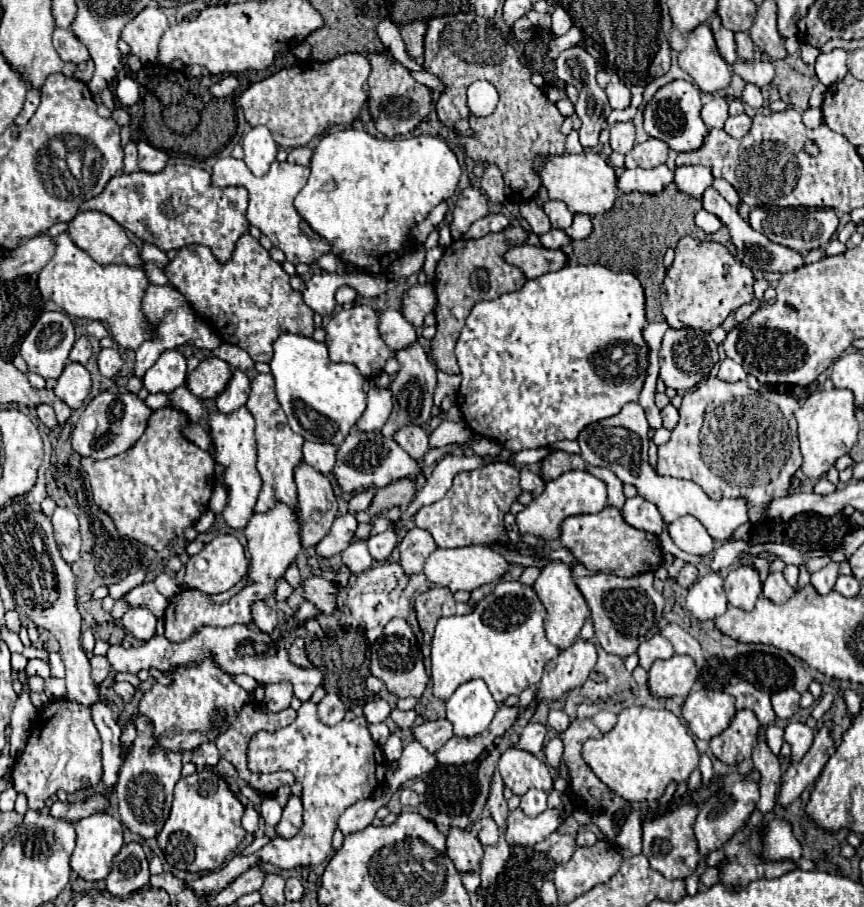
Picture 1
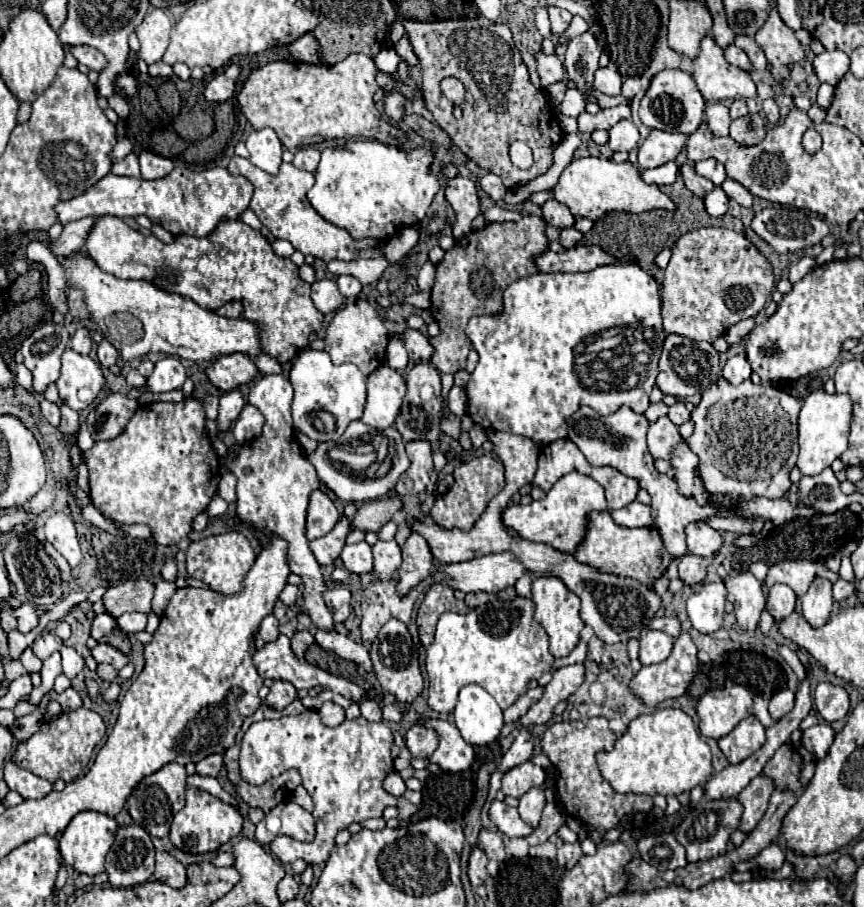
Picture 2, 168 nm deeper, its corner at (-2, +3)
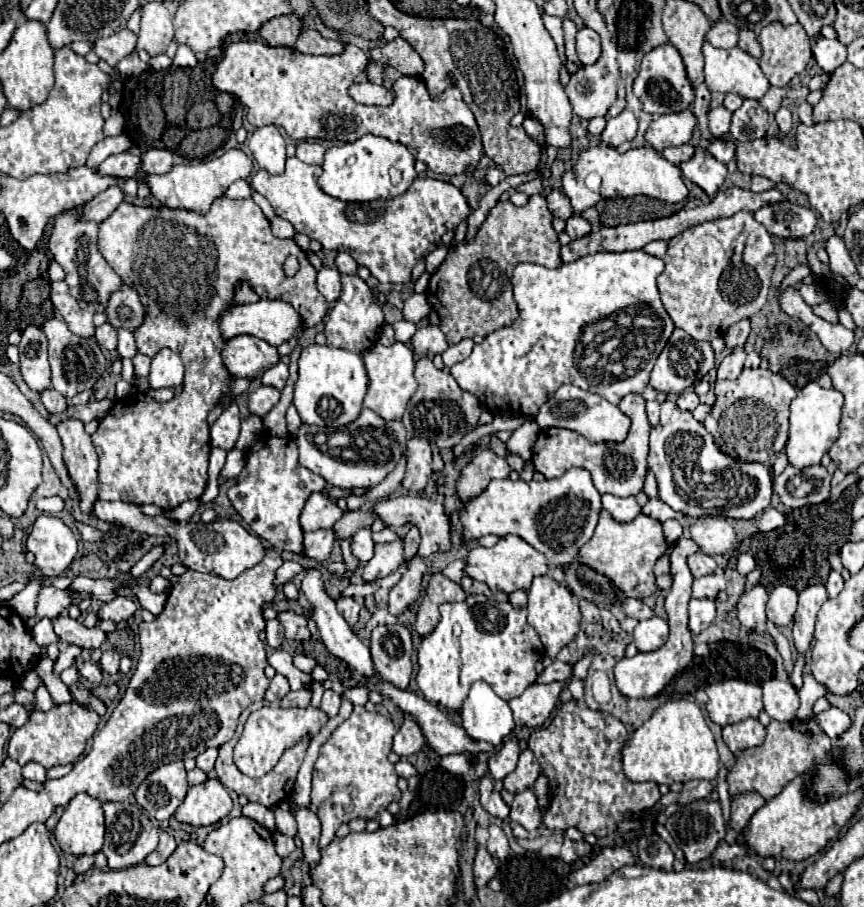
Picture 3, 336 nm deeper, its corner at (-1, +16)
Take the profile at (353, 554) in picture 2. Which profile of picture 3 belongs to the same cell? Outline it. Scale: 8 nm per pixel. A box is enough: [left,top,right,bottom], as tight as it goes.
[352,528,374,562]

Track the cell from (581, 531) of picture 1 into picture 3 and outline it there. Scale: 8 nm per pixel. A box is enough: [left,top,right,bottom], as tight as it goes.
[580,512,668,598]

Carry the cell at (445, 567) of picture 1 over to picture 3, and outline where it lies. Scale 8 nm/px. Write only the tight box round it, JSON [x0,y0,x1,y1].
[466,536,548,594]

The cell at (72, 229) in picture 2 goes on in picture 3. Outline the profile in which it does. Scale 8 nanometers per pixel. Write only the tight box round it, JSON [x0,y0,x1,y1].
[84,186,124,222]

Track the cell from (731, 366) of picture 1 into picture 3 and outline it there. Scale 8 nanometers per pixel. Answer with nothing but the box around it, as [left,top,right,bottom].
[718,348,746,380]

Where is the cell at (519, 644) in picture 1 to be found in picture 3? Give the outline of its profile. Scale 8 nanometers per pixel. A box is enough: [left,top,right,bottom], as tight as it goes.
[416,594,544,712]

